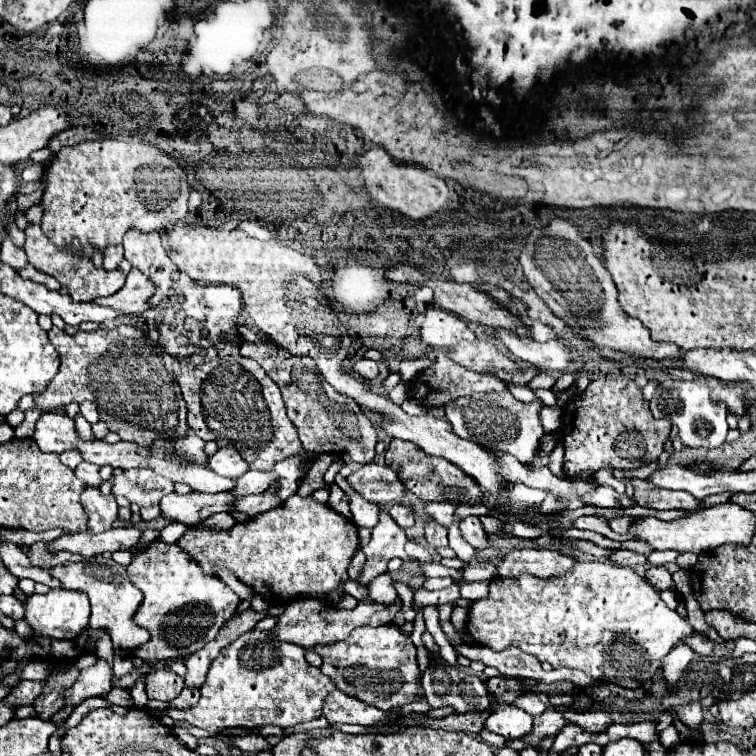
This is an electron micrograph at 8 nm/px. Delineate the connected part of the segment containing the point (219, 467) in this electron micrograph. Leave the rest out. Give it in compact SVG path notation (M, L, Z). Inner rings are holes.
M221 447L211 459L209 459L209 469L213 469L217 475L223 475L223 477L241 477L247 469L249 469L249 463L241 457L241 453L233 447Z

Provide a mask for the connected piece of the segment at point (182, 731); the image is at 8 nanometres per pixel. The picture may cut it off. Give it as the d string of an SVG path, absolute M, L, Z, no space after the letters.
M173 727L173 733L177 735L177 739L181 741L181 745L189 747L189 749L195 749L197 747L197 739L185 729L185 727Z

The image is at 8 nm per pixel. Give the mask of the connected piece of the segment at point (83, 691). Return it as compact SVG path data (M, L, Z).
M97 659L97 663L93 667L83 669L79 673L77 683L69 691L65 691L65 703L79 705L81 701L85 701L85 697L105 695L111 689L111 677L111 667L103 659Z

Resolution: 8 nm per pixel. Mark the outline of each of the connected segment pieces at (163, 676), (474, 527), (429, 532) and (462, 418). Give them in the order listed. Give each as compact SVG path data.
M171 669L151 671L145 679L145 691L149 699L173 701L183 689L183 679L175 675Z
M465 517L461 521L461 533L475 549L485 549L489 545L489 539L479 523L479 517Z
M429 519L425 523L425 539L431 547L447 547L447 529Z
M509 391L503 393L475 393L469 397L459 397L457 401L451 401L445 405L445 417L453 427L453 433L457 437L473 441L483 445L491 451L503 451L513 455L525 465L531 465L535 459L535 453L539 449L539 439L543 435L543 425L539 419L539 413L543 409L543 401L535 399L531 403L517 401Z

